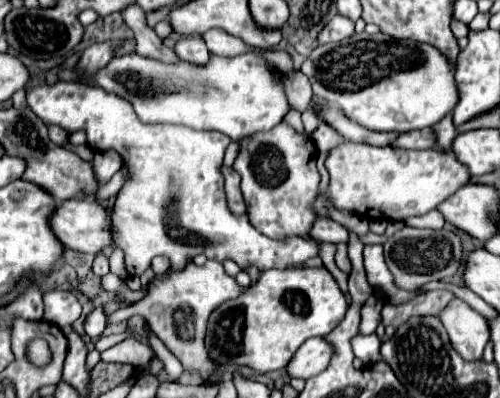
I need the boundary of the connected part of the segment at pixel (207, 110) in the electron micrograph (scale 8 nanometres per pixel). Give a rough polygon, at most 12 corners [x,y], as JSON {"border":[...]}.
{"border":[[254,53],[114,57],[92,79],[144,123],[270,131],[290,105]]}

